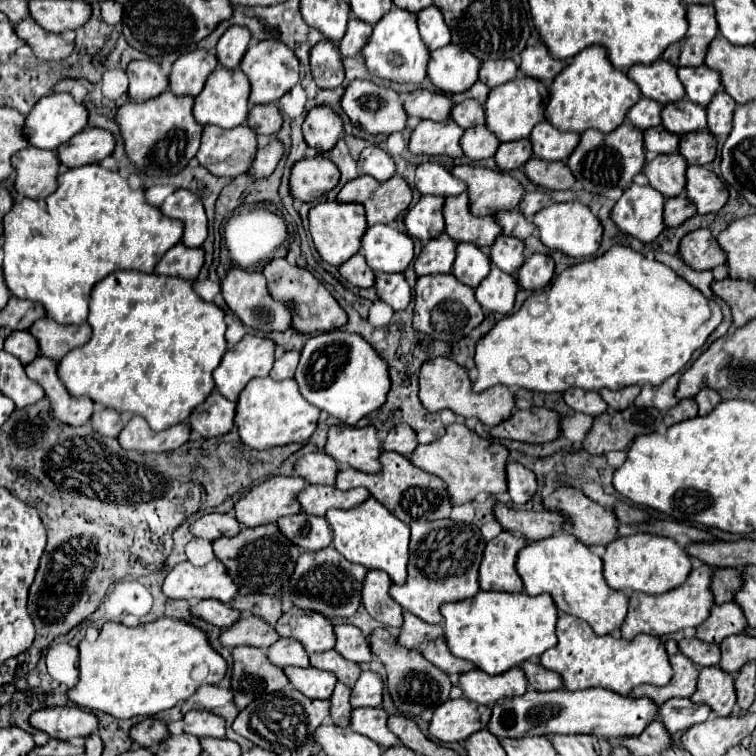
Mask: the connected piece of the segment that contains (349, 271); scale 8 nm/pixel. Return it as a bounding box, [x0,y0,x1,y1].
[340,253,374,287]

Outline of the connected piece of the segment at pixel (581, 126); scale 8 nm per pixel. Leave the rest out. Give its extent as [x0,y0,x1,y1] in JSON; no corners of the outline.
[546,45,638,133]

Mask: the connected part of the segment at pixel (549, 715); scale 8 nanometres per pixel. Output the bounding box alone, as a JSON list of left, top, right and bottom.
[488,689,660,739]

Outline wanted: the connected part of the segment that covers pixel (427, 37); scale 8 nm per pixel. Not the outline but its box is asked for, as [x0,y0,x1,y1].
[416,5,450,51]

